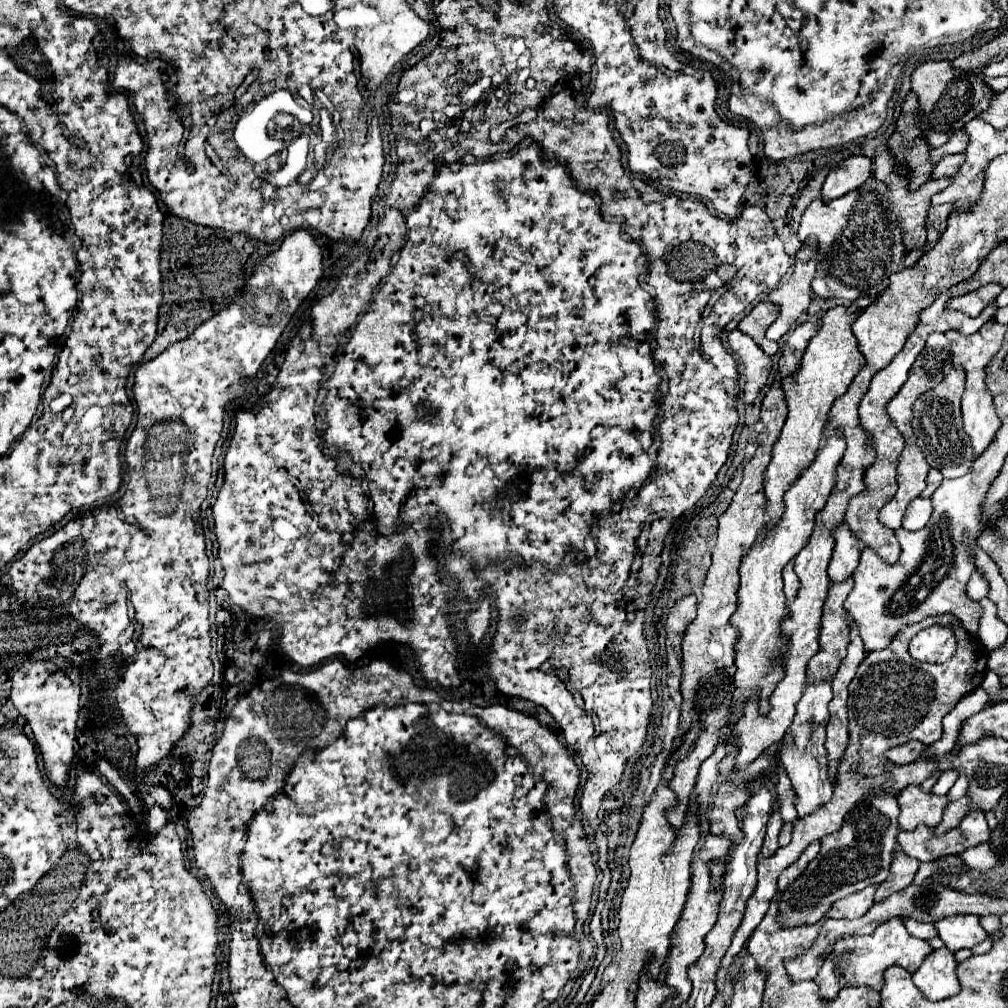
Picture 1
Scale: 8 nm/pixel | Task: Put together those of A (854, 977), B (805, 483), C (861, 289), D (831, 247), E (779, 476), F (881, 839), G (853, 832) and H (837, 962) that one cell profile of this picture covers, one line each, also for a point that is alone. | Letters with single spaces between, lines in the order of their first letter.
A H
B
C D
E
F G

